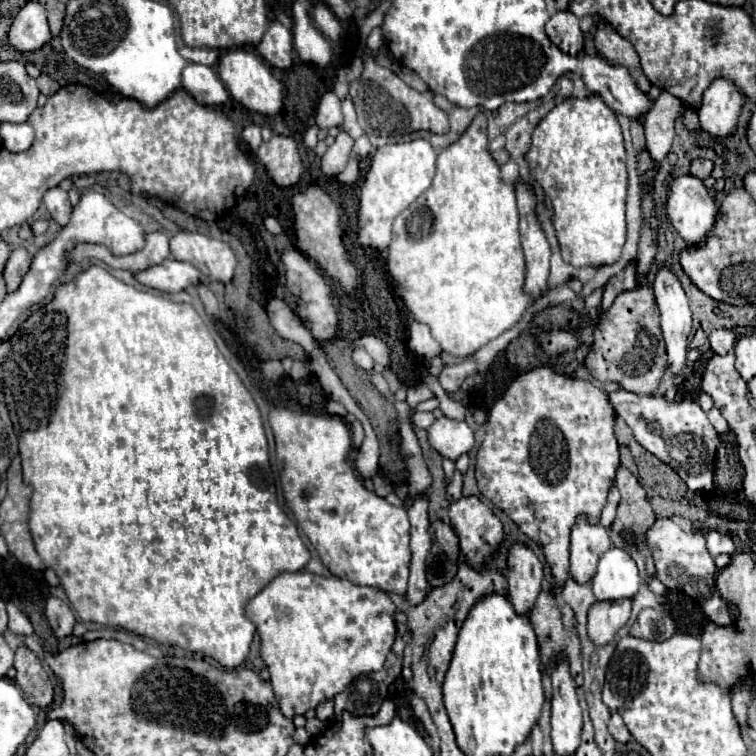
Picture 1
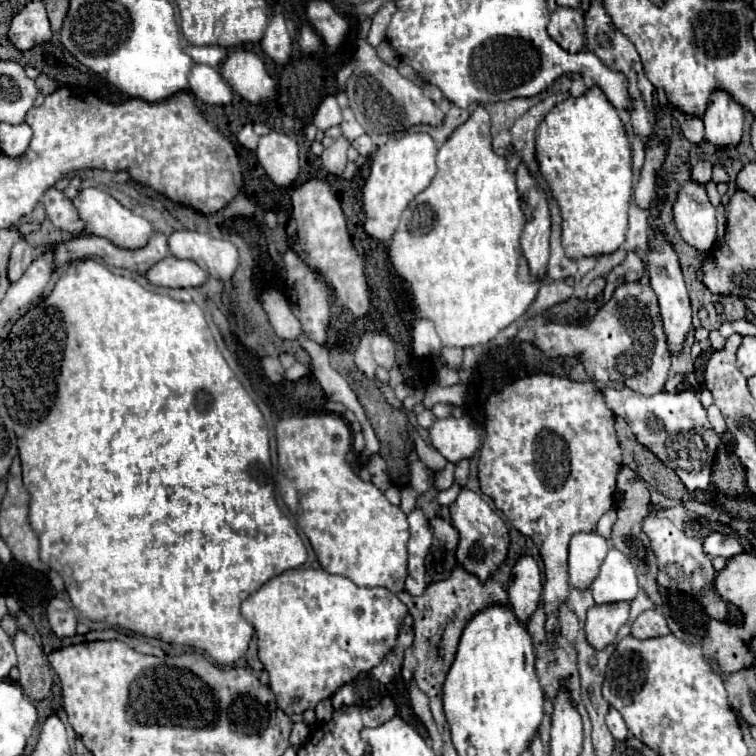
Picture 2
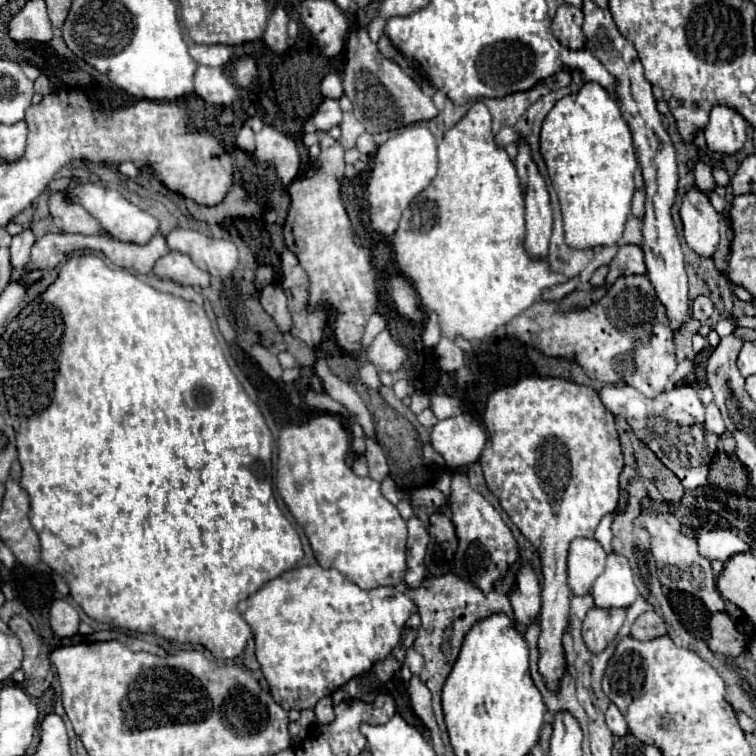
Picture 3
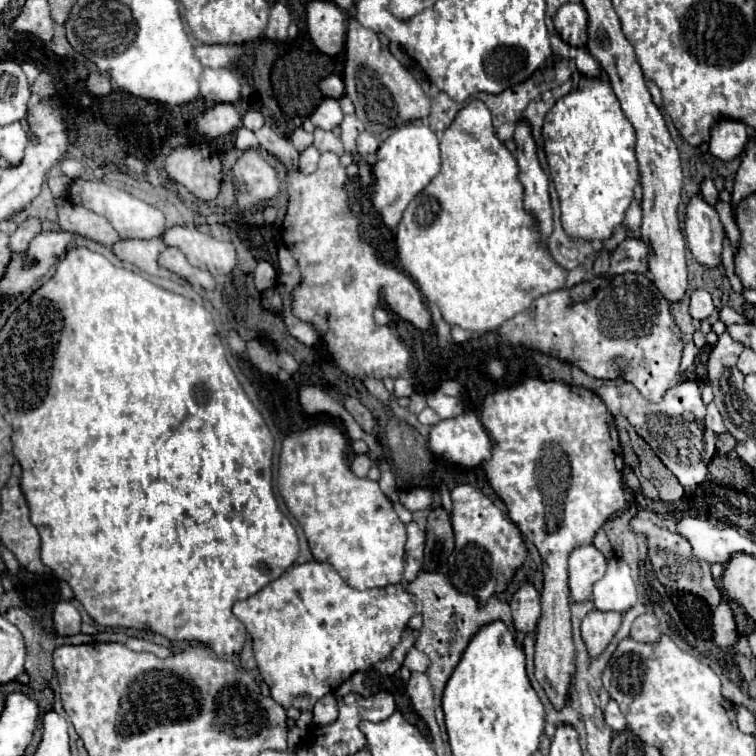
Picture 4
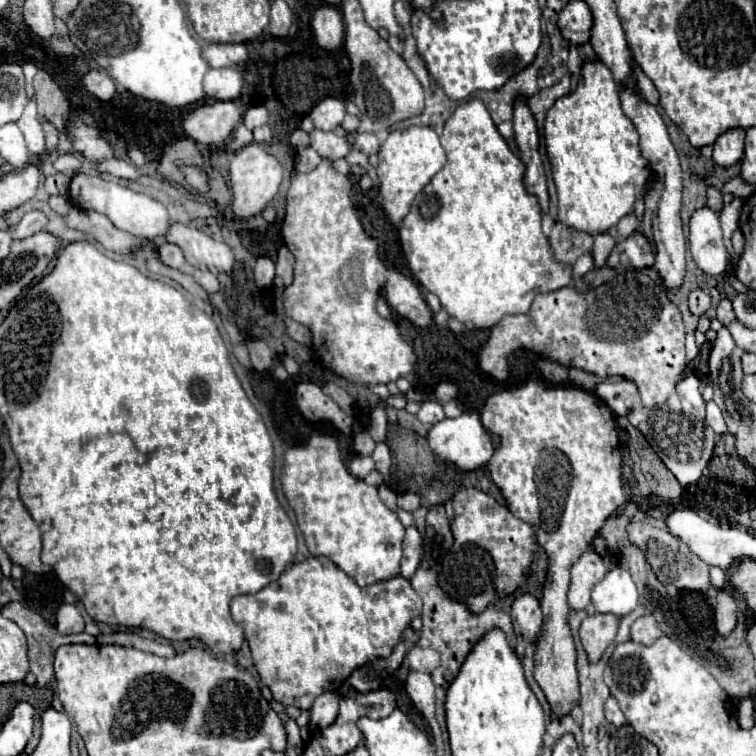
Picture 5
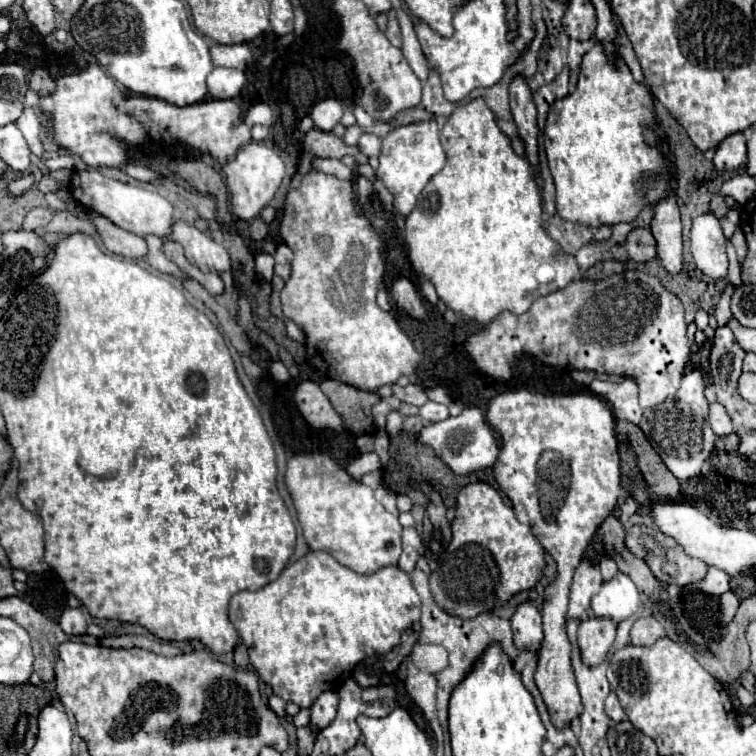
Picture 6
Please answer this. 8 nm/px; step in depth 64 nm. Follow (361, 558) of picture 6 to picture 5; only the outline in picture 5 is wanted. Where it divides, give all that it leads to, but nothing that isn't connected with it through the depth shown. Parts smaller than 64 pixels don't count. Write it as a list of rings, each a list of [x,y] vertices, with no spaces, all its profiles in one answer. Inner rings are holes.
[[[314,434],[314,436],[310,436],[310,440],[308,440],[304,446],[288,448],[288,452],[286,452],[286,456],[284,456],[284,468],[282,468],[282,478],[280,478],[280,480],[282,480],[282,490],[284,490],[284,494],[286,494],[288,502],[290,502],[290,506],[294,508],[296,522],[298,522],[298,526],[300,526],[302,534],[304,534],[306,546],[308,546],[308,550],[310,550],[310,554],[312,554],[312,556],[320,556],[320,554],[322,554],[322,556],[328,556],[328,558],[330,558],[338,568],[342,568],[346,574],[350,574],[350,576],[352,576],[360,586],[372,584],[372,582],[376,582],[376,580],[386,580],[386,578],[392,578],[392,576],[400,574],[400,558],[402,558],[402,554],[400,554],[400,546],[402,546],[402,538],[404,538],[404,526],[402,526],[402,522],[398,520],[396,512],[388,510],[388,508],[384,506],[384,502],[378,498],[378,488],[376,488],[376,486],[370,486],[370,484],[366,484],[364,480],[354,478],[354,476],[346,470],[346,466],[344,466],[344,462],[342,462],[342,458],[340,458],[338,442],[336,442],[336,438],[334,438],[334,436]]]

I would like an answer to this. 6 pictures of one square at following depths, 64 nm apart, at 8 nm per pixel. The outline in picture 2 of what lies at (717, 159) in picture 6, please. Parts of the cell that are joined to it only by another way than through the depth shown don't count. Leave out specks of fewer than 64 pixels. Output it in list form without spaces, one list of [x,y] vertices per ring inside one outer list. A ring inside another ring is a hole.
[[[714,92],[704,114],[706,140],[718,148],[736,148],[744,132],[744,110],[726,92]]]

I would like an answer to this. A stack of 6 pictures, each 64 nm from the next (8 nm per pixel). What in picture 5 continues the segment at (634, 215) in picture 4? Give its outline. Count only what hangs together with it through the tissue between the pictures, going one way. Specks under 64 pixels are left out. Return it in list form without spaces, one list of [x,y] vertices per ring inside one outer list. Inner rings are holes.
[[[634,214],[624,216],[624,218],[618,222],[618,226],[616,226],[616,230],[618,230],[616,240],[618,240],[618,242],[620,242],[620,240],[624,240],[624,238],[626,238],[628,234],[632,234],[636,228],[638,228],[638,218],[636,218]]]

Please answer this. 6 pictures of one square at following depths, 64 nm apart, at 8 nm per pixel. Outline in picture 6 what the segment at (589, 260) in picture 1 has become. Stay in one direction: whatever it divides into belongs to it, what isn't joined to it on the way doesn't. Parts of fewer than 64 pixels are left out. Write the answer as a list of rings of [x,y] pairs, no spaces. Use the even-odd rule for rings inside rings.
[[[594,42],[584,54],[576,90],[566,98],[556,100],[544,128],[544,148],[556,184],[558,214],[564,220],[586,226],[614,226],[618,222],[634,222],[644,206],[652,206],[666,198],[672,188],[672,162],[660,152],[660,146],[666,144],[666,140],[660,138],[656,144],[644,140],[644,132],[658,126],[650,90],[632,78],[622,56],[612,60],[612,56],[604,56],[604,46]]]

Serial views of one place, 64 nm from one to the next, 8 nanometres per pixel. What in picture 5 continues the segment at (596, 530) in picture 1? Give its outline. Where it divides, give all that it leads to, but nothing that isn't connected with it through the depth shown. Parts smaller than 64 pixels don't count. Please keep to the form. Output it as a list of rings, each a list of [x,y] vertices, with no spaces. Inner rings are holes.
[[[586,550],[580,560],[572,566],[572,582],[570,582],[570,592],[568,592],[568,604],[572,610],[584,610],[590,604],[590,594],[592,588],[604,578],[606,568],[602,558]]]

